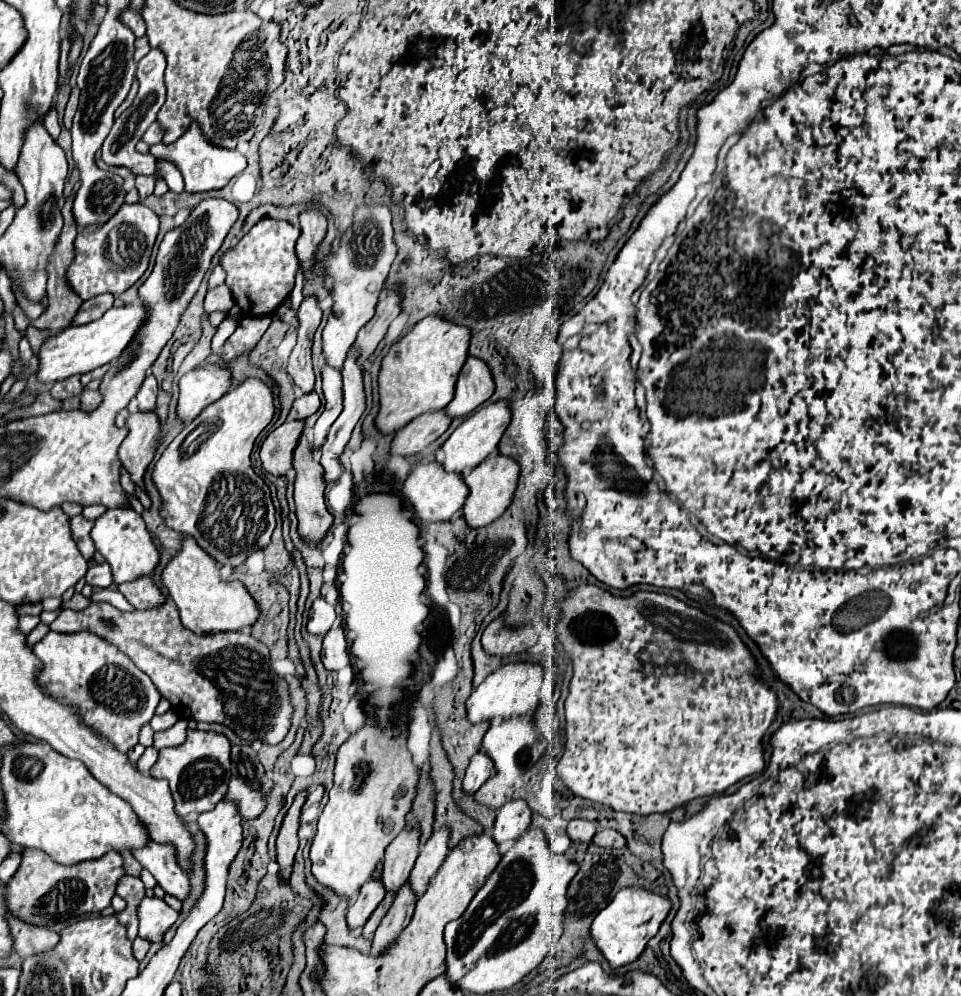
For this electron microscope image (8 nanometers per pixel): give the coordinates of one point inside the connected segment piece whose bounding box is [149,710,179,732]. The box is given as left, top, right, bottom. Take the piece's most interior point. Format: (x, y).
(166, 720)

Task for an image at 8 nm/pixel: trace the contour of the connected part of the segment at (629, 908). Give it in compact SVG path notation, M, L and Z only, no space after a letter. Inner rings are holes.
M623 888L609 902L609 906L595 916L591 924L591 938L599 948L599 952L607 958L611 968L627 966L639 958L647 942L659 932L659 926L665 920L669 908L671 908L671 902L663 896L657 896L643 888Z

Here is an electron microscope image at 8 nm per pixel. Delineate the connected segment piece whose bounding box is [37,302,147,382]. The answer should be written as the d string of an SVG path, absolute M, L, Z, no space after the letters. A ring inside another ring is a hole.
M135 302L133 306L123 308L109 308L103 318L83 324L83 326L67 326L59 334L49 336L41 350L39 350L39 370L37 380L39 382L57 382L63 378L69 378L73 374L85 374L91 372L111 360L115 360L121 350L131 342L137 328L145 322L147 312L141 302Z

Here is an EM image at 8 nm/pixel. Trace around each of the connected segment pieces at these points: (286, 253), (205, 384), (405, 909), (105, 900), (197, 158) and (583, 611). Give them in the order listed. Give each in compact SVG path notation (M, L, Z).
M259 220L233 248L221 254L219 264L227 272L225 284L229 286L241 314L247 316L271 316L291 294L295 286L295 274L299 262L295 256L295 242L299 228L285 220Z
M209 364L205 368L191 370L179 380L179 398L177 398L177 418L187 424L203 408L221 398L229 390L229 372L223 366Z
M403 884L403 888L395 896L395 902L393 902L391 910L387 912L385 920L379 924L379 928L377 928L375 936L373 936L371 954L379 956L381 952L389 950L389 946L393 946L397 942L397 936L411 922L413 908L415 908L413 892L409 890L409 884Z
M23 848L21 866L3 888L3 904L9 914L25 920L25 924L49 926L83 914L101 912L111 904L115 886L123 874L123 858L119 852L107 852L101 860L83 860L81 864L61 866L41 850Z
M195 120L187 128L187 132L173 144L161 142L161 144L151 146L151 154L155 158L165 158L177 166L177 170L183 174L183 180L185 180L185 192L205 192L205 190L223 188L233 176L243 172L247 166L245 156L241 156L237 150L229 150L229 148L221 148L221 146L213 144L203 134L201 126Z
M579 584L571 588L567 596L559 602L559 608L561 616L559 622L553 624L553 630L573 664L573 678L569 682L569 696L565 700L565 752L557 764L557 774L573 794L611 806L615 812L647 816L655 812L671 812L695 798L721 796L739 780L763 772L763 734L773 724L779 712L779 696L765 684L753 652L743 644L731 624L703 612L701 608L687 606L671 594L637 590L631 596L613 596L611 592L595 584Z

